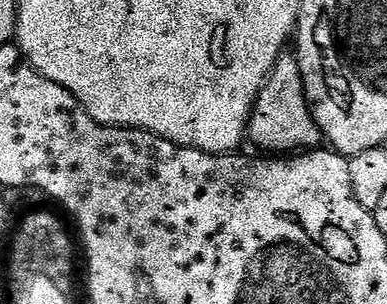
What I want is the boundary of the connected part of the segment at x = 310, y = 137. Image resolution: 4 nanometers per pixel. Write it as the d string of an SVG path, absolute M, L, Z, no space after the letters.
M283 55L274 64L270 78L256 99L254 112L250 114L248 141L270 155L290 155L295 151L317 149L323 144L323 135L310 114L310 104L306 102L297 56Z

